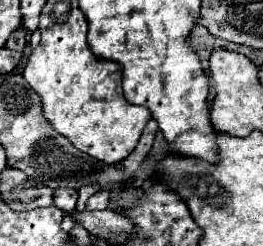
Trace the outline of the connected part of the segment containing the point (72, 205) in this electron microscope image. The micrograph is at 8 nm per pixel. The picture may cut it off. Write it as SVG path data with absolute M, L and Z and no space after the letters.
M56 189L54 191L54 205L60 207L64 213L72 213L76 209L78 191L76 189Z

